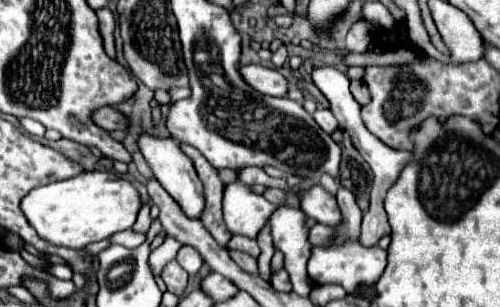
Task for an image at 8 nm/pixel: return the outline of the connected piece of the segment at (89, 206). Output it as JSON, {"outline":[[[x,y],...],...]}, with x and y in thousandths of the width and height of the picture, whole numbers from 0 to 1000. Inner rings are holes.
{"outline":[[[166,560],[146,580],[90,599],[62,619],[42,651],[54,723],[74,749],[78,775],[106,801],[162,814],[182,788],[218,775],[230,756],[258,749],[270,730],[282,645],[250,580],[226,580],[222,560]]]}

